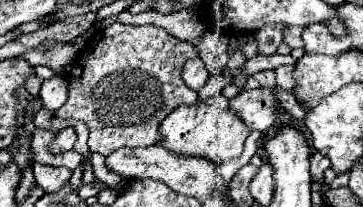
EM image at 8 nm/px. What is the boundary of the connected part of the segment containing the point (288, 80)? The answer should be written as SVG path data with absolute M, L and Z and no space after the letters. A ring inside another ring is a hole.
M281 65L275 69L275 83L281 89L291 91L295 87L295 79L293 79L293 65Z

